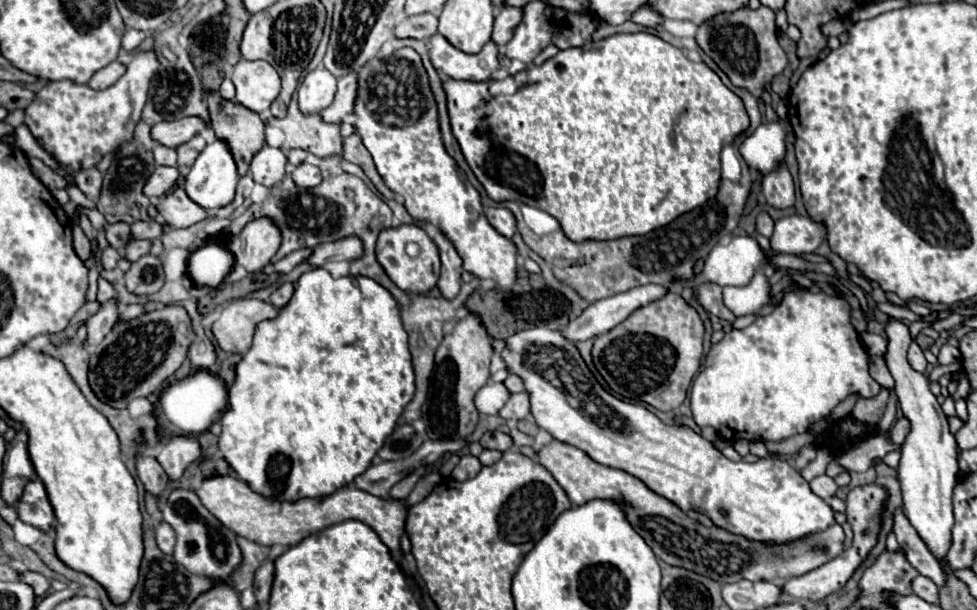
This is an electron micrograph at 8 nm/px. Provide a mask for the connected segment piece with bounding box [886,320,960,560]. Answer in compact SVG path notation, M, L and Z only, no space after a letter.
M898 320L886 324L888 336L888 352L886 364L896 382L894 392L900 400L900 408L910 422L910 434L902 444L902 458L898 466L898 480L902 486L904 510L920 538L924 538L926 546L940 560L950 546L950 530L954 526L952 516L952 490L958 482L958 444L954 434L950 432L948 418L944 416L938 400L930 392L928 378L920 372L914 372L906 360L908 346L912 342L908 326Z

